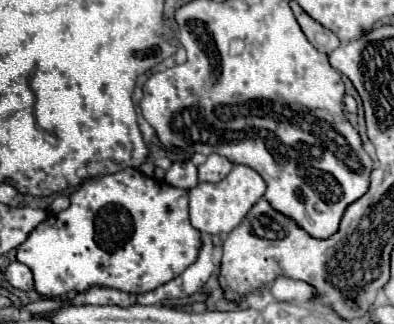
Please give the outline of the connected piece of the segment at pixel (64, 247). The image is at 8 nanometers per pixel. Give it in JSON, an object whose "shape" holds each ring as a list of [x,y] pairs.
{"shape":[[[125,168],[81,182],[67,210],[49,214],[17,248],[17,262],[33,272],[35,292],[53,298],[93,286],[143,294],[183,274],[199,254],[201,234],[189,222],[187,192]]]}

